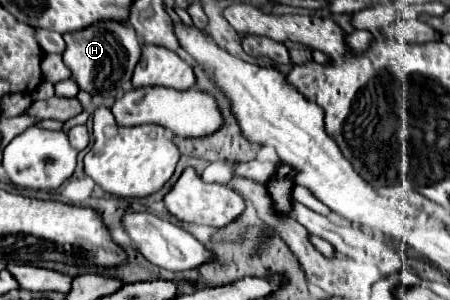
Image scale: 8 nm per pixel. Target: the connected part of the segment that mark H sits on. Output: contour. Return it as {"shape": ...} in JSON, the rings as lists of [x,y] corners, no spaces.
{"shape":[[[100,20],[82,30],[64,34],[64,40],[66,40],[64,62],[72,70],[72,76],[82,90],[90,92],[92,96],[102,96],[104,102],[116,100],[118,96],[130,90],[130,76],[142,52],[142,46],[130,22]]]}

